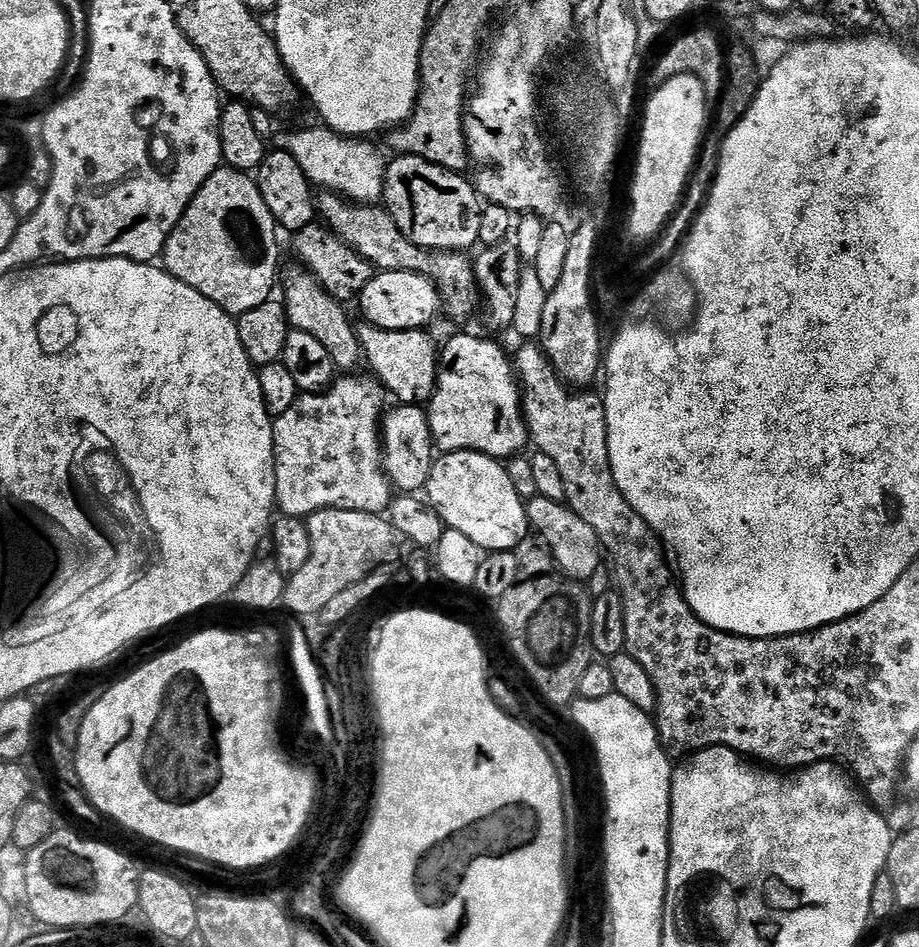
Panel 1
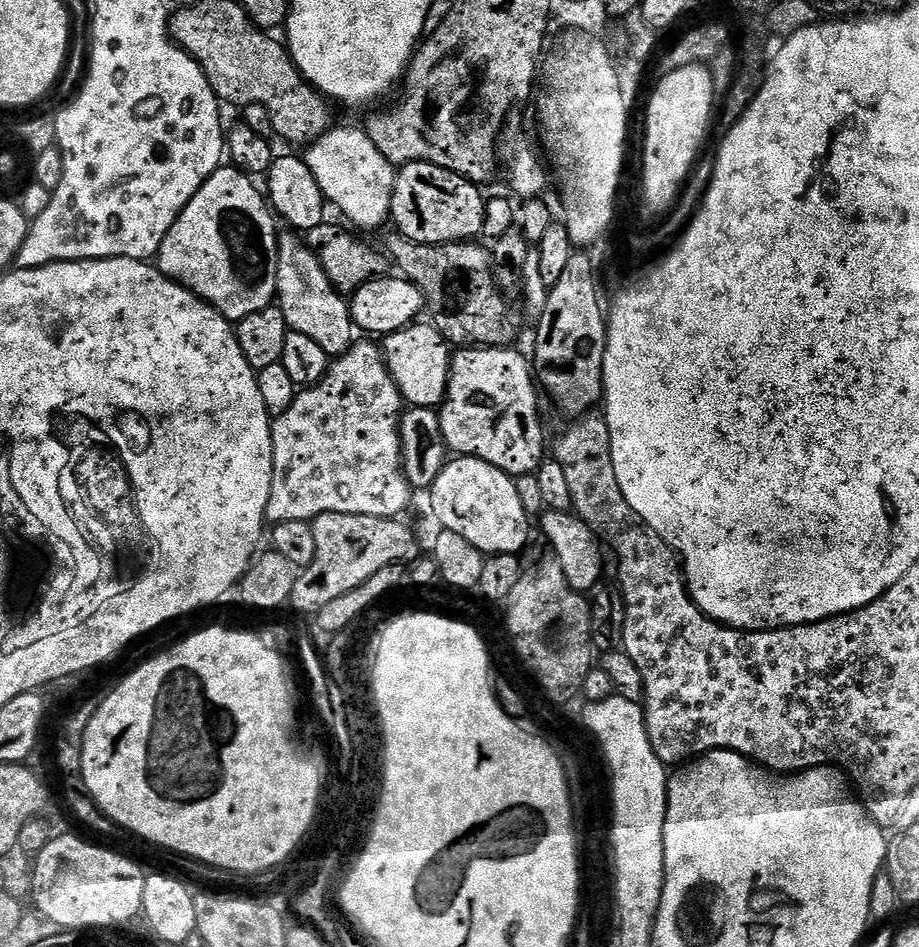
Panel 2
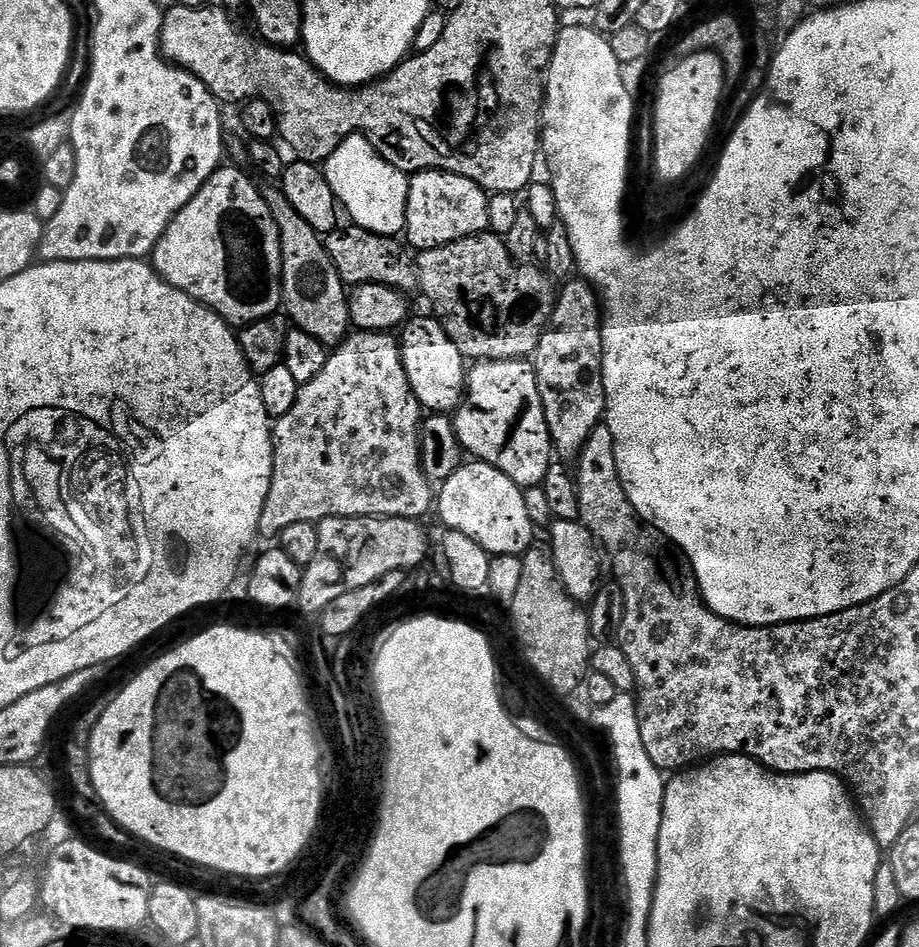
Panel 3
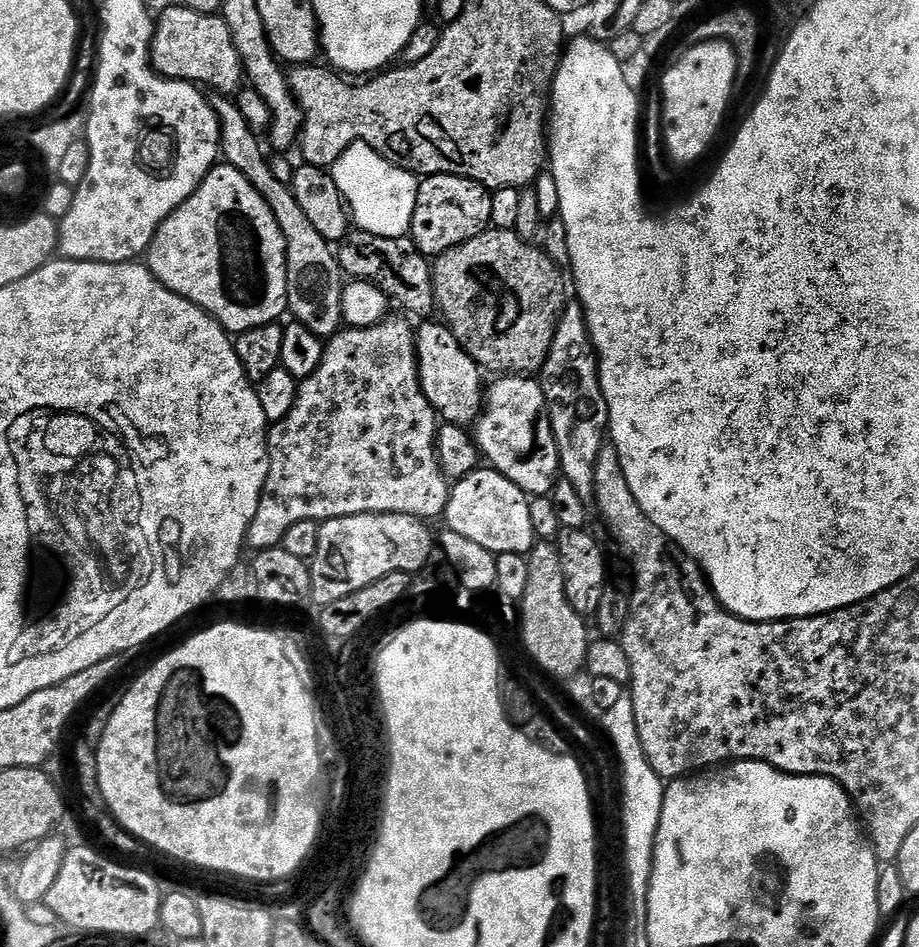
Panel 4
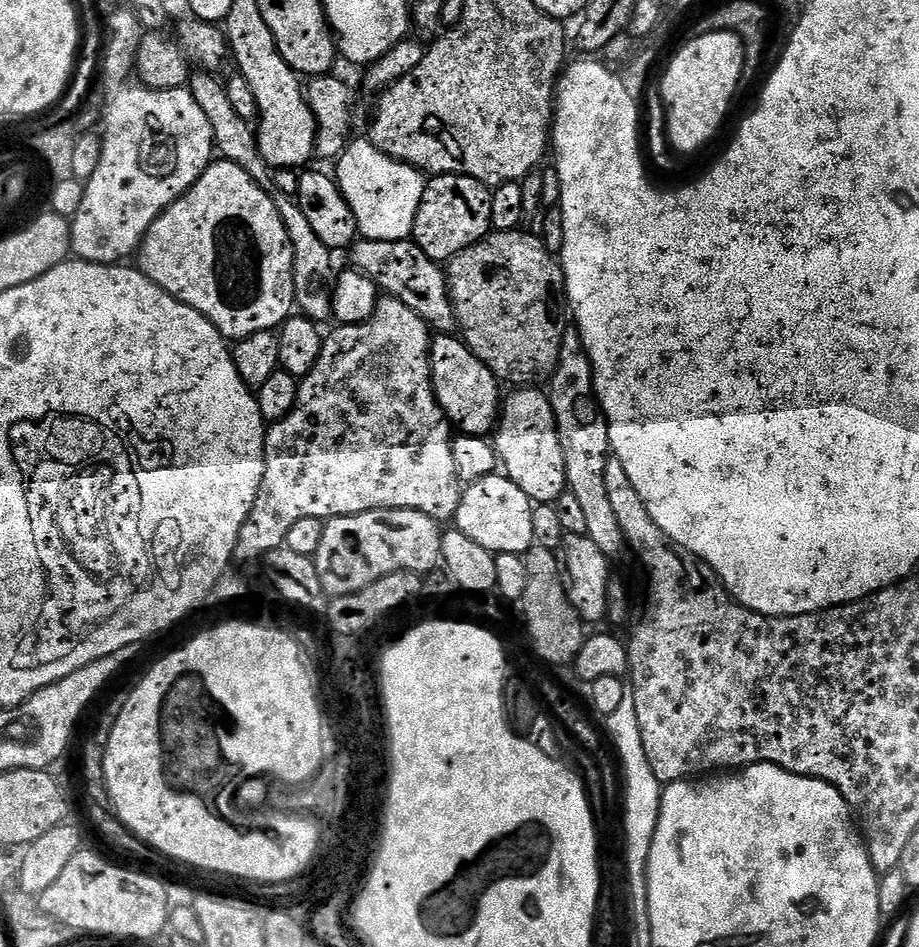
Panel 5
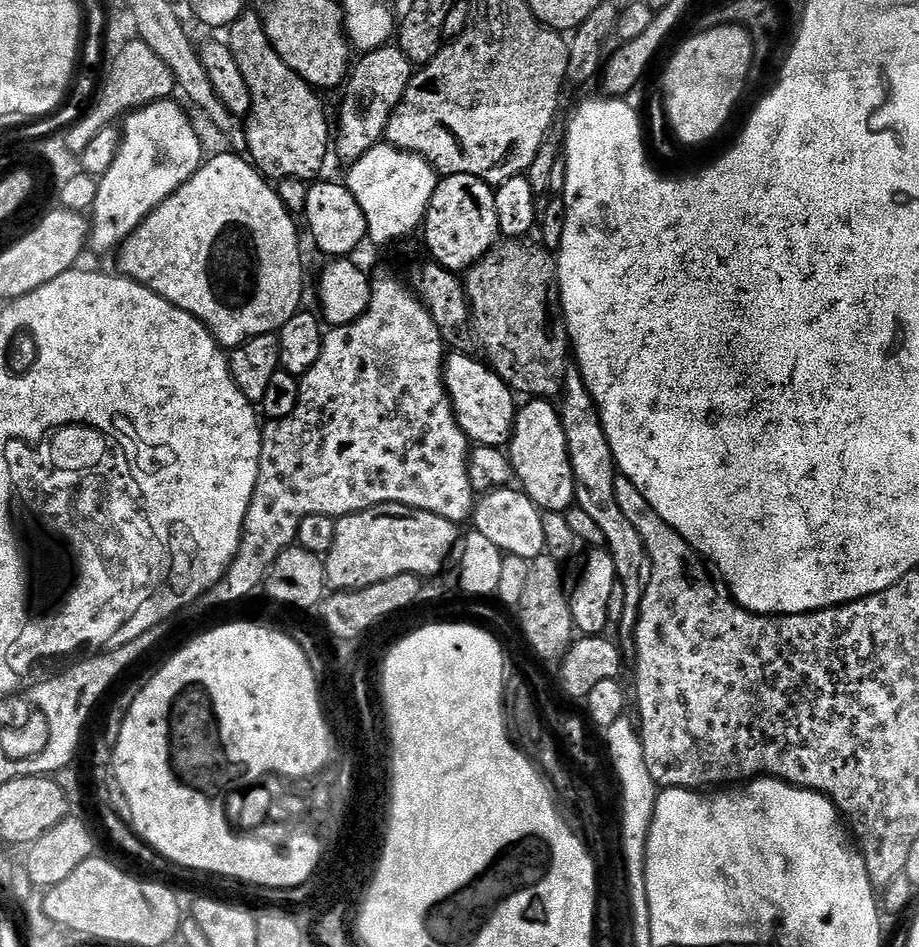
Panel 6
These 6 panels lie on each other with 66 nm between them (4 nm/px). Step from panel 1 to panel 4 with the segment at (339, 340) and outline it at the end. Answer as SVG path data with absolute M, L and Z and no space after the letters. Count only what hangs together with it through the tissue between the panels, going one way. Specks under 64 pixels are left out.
M216 94L211 97L210 103L220 123L220 156L223 163L238 170L238 174L242 174L242 178L246 178L246 182L250 182L250 186L254 186L254 190L266 198L266 206L274 210L274 218L278 218L278 226L286 238L287 302L291 317L316 336L334 336L343 325L341 290L344 275L340 271L333 245L322 238L306 214L302 214L302 206L298 206L291 187L274 176L268 165L269 157L260 149L261 137L252 132L250 126L246 126L246 118L242 118L235 102Z

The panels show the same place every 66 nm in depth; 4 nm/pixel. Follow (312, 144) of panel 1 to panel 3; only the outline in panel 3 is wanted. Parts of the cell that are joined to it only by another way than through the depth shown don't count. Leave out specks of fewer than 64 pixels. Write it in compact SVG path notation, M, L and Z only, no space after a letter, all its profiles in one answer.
M359 134L346 137L324 161L322 171L339 207L348 211L347 219L351 223L379 236L396 238L405 231L409 173L390 166L386 158L374 151L367 138Z

